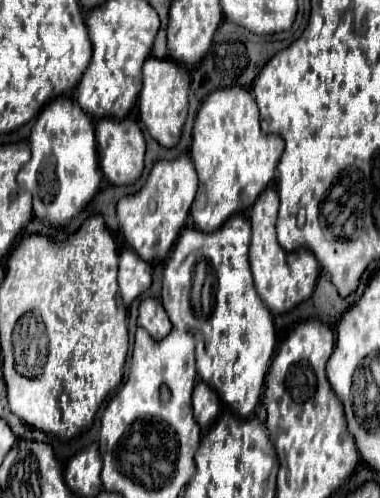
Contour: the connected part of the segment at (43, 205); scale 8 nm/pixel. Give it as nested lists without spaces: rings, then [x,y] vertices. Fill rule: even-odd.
[[[67,97],[53,99],[37,117],[33,129],[31,129],[31,161],[19,171],[17,181],[21,189],[29,191],[33,195],[33,213],[39,219],[45,219],[47,223],[61,227],[67,223],[73,215],[77,215],[85,203],[93,199],[97,193],[103,173],[99,167],[97,157],[97,143],[95,143],[95,129],[93,121],[83,113],[81,107],[77,107]],[[53,135],[51,151],[55,157],[55,165],[47,167],[47,139]]]

